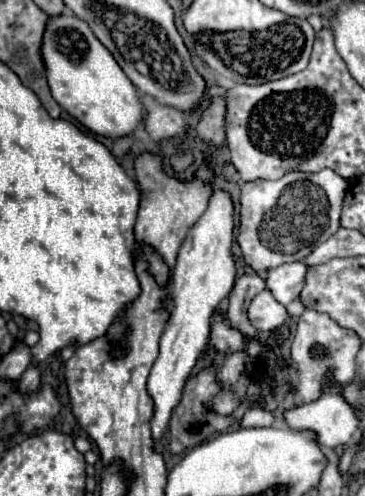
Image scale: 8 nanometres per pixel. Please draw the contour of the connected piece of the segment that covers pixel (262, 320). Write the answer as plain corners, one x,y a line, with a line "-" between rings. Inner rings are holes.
264,289
252,299
248,317
258,331
274,331
288,319
288,311
282,303
274,299
270,289

